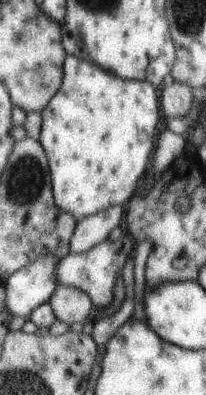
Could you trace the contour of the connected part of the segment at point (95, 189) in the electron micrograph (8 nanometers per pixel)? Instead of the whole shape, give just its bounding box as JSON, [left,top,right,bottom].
[38,54,163,222]

